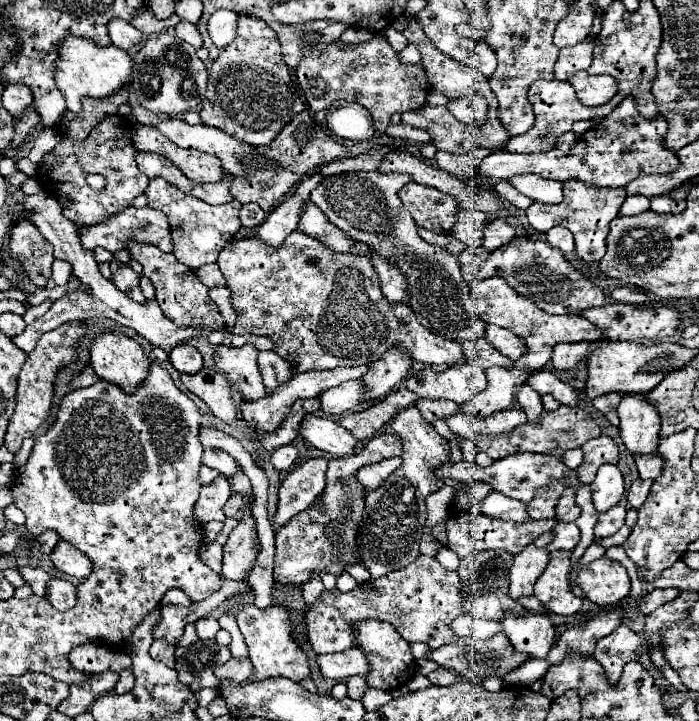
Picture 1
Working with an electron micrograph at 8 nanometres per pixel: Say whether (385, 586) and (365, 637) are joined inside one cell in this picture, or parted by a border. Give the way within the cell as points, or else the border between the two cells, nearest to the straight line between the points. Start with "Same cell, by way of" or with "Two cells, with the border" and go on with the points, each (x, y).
Two cells, with the border (356, 646), (352, 623), (355, 623), (357, 620), (371, 618), (391, 623), (398, 630), (398, 633), (410, 644)

